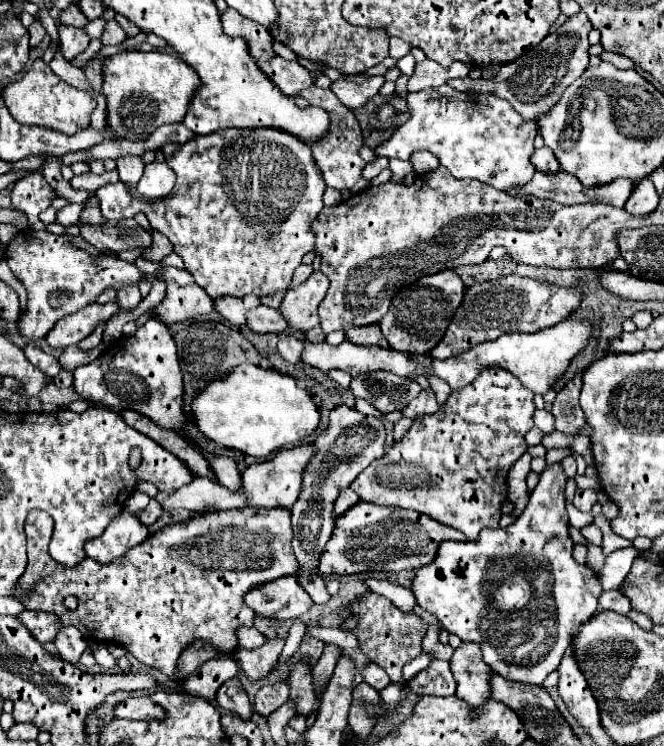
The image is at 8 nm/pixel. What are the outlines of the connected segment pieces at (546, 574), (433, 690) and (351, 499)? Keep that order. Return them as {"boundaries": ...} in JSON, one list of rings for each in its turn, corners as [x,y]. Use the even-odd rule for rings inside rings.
{"boundaries":[[[[561,465],[545,467],[531,501],[521,517],[505,529],[483,529],[477,541],[443,541],[437,547],[433,563],[419,567],[411,579],[411,593],[421,609],[429,611],[443,629],[481,645],[483,661],[503,679],[527,685],[541,685],[561,663],[561,657],[579,627],[597,611],[597,599],[603,593],[599,577],[573,559],[573,541],[569,537],[569,517],[563,505],[565,473]]],[[[431,661],[431,665],[417,673],[407,685],[415,695],[455,695],[455,677],[451,675],[449,661]]],[[[343,489],[343,491],[339,491],[339,497],[335,499],[335,505],[333,505],[333,517],[337,519],[337,517],[341,517],[341,515],[345,515],[355,503],[359,503],[361,499],[359,499],[359,495],[353,491],[353,489]]]]}

